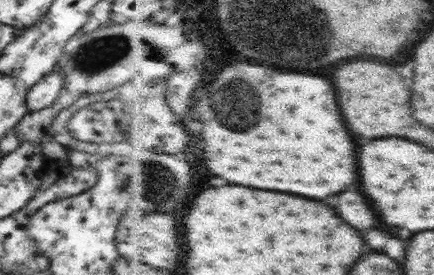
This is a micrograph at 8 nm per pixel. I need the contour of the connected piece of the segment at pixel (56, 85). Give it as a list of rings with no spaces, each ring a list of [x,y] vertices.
[[[53,70],[43,77],[26,96],[26,107],[29,113],[44,111],[57,100],[59,93],[63,90],[63,74],[59,70]]]

